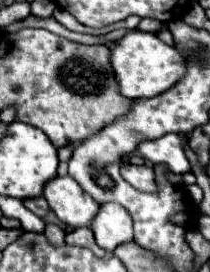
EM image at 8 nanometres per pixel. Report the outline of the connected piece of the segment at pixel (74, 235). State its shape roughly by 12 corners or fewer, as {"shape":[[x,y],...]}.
{"shape":[[89,228],[69,230],[65,242],[85,246],[95,256],[107,256],[99,250]]}

